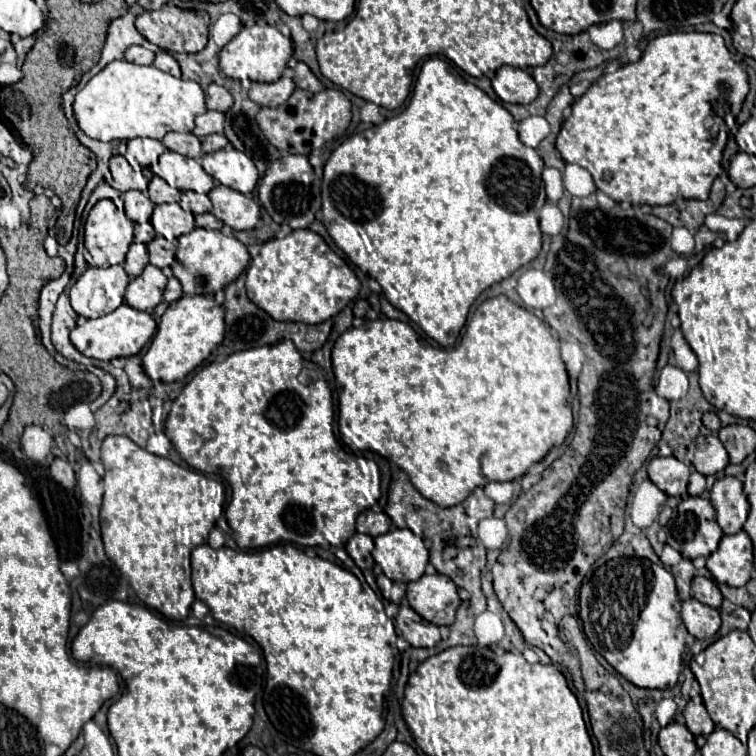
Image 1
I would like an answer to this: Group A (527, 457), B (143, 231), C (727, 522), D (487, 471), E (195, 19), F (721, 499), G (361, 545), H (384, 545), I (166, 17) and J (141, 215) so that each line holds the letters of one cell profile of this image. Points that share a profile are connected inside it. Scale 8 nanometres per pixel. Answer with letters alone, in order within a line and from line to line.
A D
B
C F
E I
G
H
J

